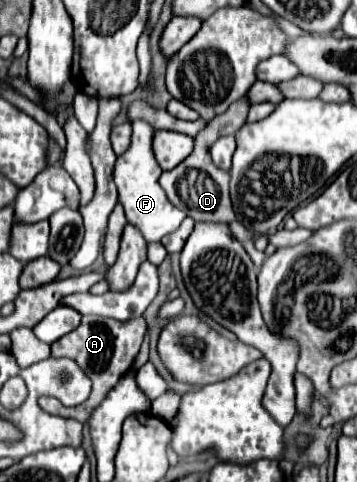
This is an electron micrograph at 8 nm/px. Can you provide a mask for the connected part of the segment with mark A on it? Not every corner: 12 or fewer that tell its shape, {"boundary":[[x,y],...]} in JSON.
{"boundary":[[83,316],[51,344],[93,382],[75,408],[41,398],[49,414],[87,422],[131,368],[147,324]]}

